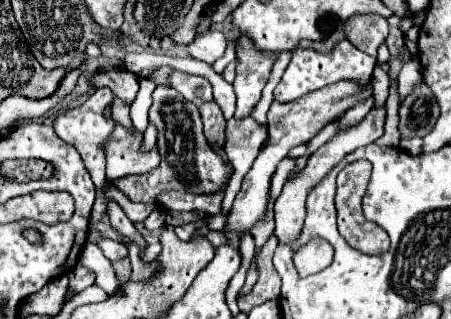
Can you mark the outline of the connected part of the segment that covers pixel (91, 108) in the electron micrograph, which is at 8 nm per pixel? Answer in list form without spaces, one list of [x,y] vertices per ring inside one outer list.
[[[108,87],[96,89],[82,105],[68,109],[66,113],[60,113],[54,119],[56,135],[78,149],[78,153],[82,155],[82,161],[84,161],[84,165],[86,165],[86,169],[92,175],[92,181],[96,185],[96,201],[94,201],[94,207],[92,207],[92,223],[96,223],[102,217],[102,213],[106,211],[106,199],[102,197],[102,185],[106,183],[106,157],[104,157],[104,151],[102,151],[102,145],[104,145],[102,141],[108,137],[106,133],[112,133],[112,129],[114,129],[114,119],[104,115],[106,107],[112,107],[112,103],[114,103],[114,93]]]

